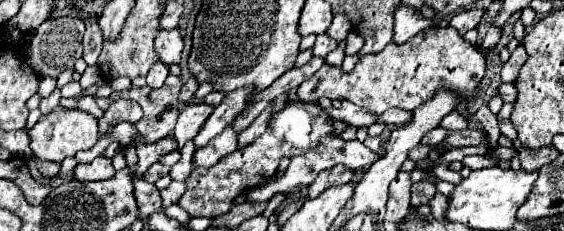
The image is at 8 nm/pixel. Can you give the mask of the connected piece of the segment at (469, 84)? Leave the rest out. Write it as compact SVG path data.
M430 27L402 45L390 43L380 53L364 55L352 73L342 73L340 67L324 65L324 69L300 85L298 95L302 101L318 101L322 95L328 99L348 99L374 115L382 115L390 107L412 111L424 101L430 101L440 89L460 93L460 105L466 105L476 99L484 77L486 57L476 45L464 41L454 27Z

